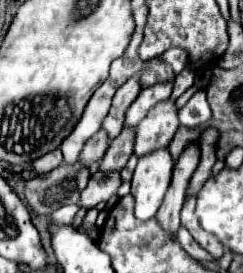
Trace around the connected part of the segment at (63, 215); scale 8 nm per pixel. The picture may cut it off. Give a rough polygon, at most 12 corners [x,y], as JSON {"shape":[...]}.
{"shape":[[62,206],[48,218],[56,224],[70,224],[78,206]]}

